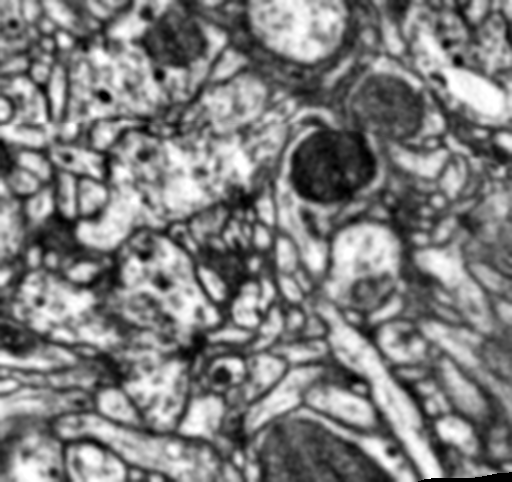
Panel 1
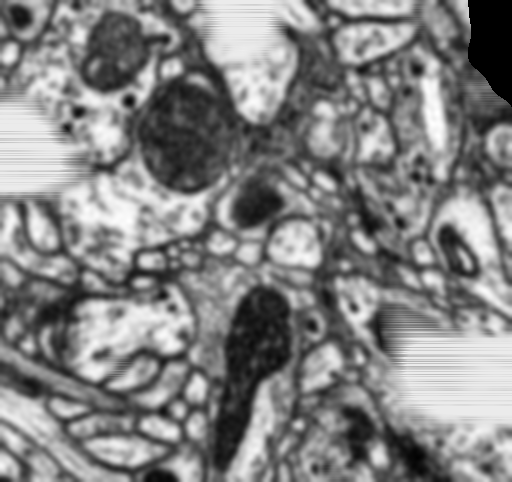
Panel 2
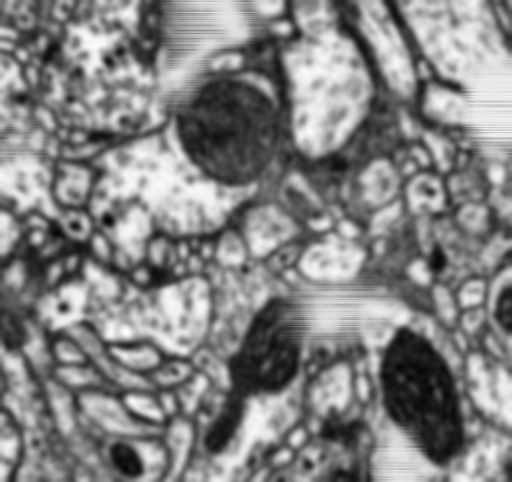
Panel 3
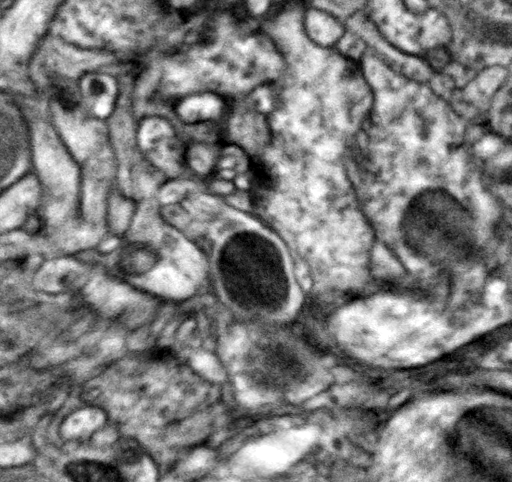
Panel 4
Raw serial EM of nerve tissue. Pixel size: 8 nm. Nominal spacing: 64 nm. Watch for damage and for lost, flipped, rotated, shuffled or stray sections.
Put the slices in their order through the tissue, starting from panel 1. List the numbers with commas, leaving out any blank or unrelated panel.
1, 4, 2, 3

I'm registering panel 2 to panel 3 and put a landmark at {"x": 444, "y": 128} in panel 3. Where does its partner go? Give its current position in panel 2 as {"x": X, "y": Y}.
{"x": 373, "y": 61}

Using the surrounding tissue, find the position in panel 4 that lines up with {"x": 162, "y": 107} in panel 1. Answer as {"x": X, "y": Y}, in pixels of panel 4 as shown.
{"x": 374, "y": 181}

